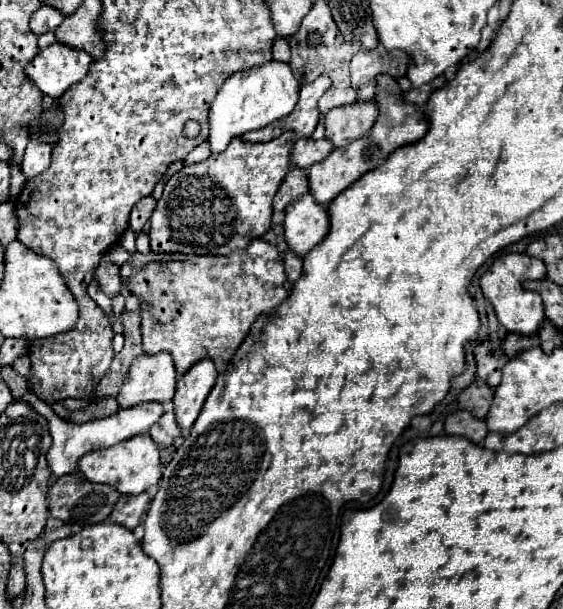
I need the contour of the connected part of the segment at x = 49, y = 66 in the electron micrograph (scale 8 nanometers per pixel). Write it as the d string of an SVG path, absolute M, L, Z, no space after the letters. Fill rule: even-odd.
M53 43L39 51L25 67L29 79L41 89L41 93L59 99L73 83L87 75L93 57L83 51L69 47L65 43Z

